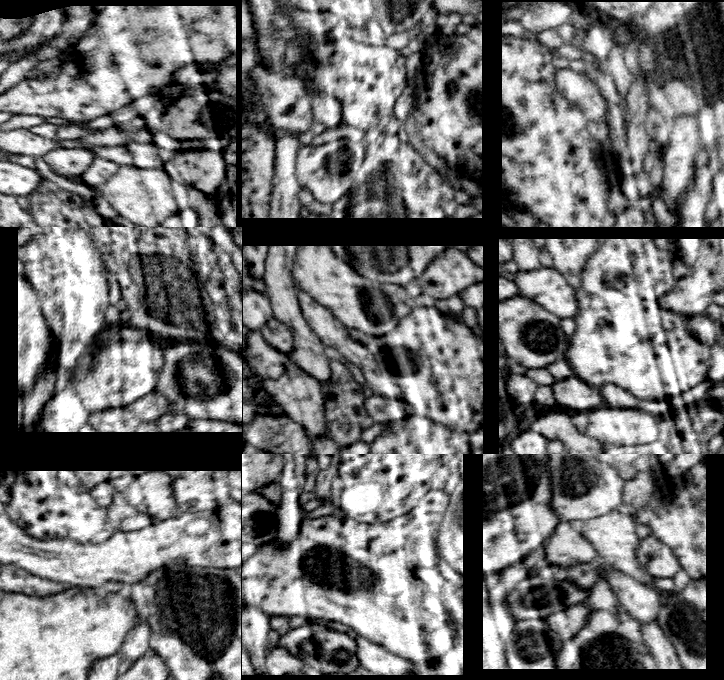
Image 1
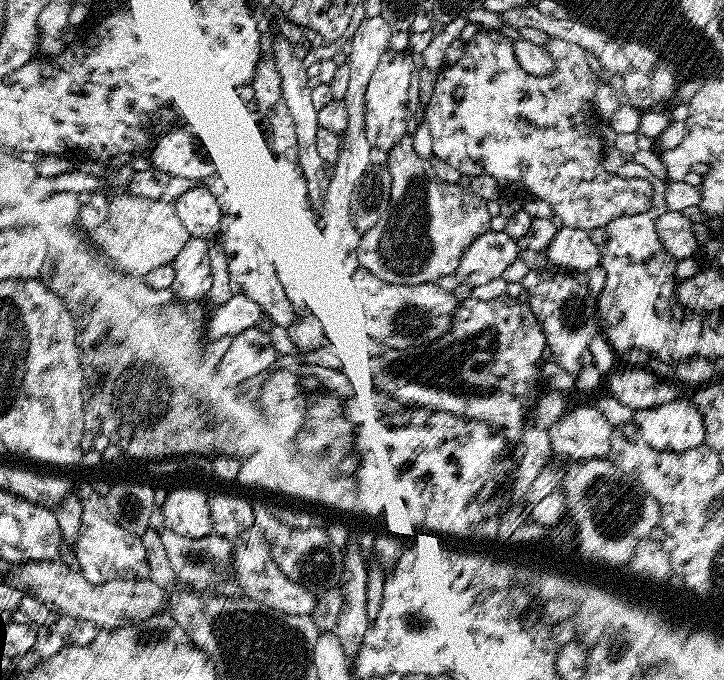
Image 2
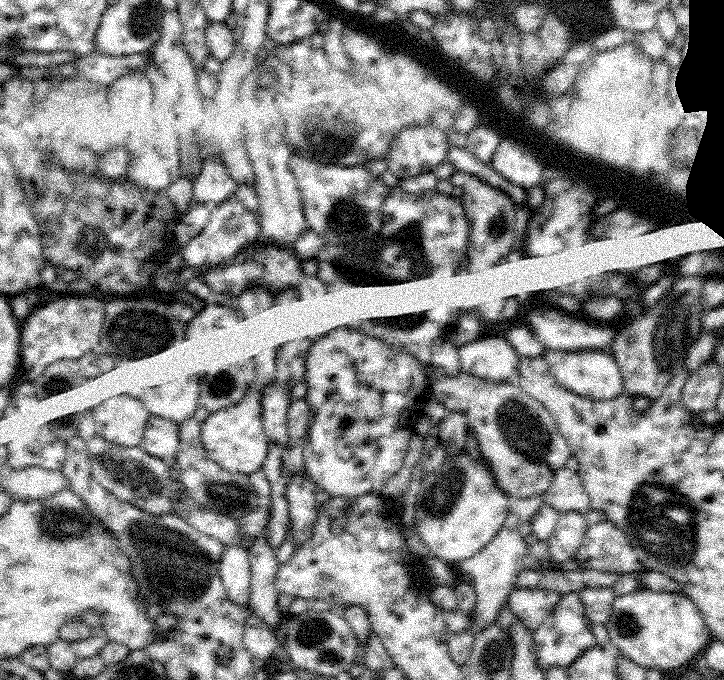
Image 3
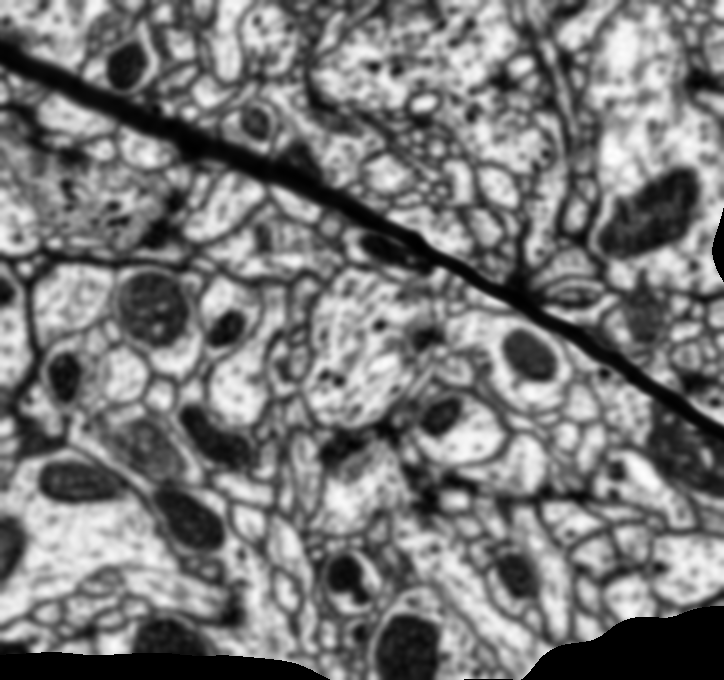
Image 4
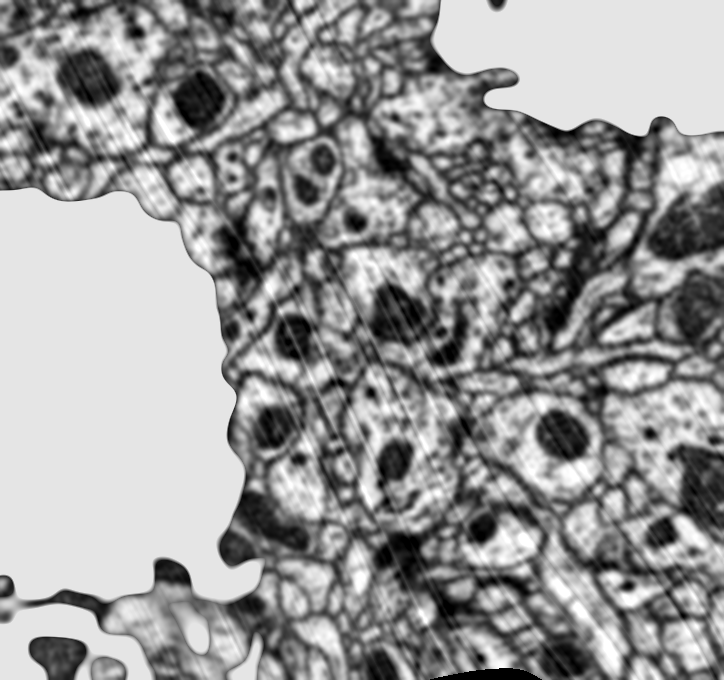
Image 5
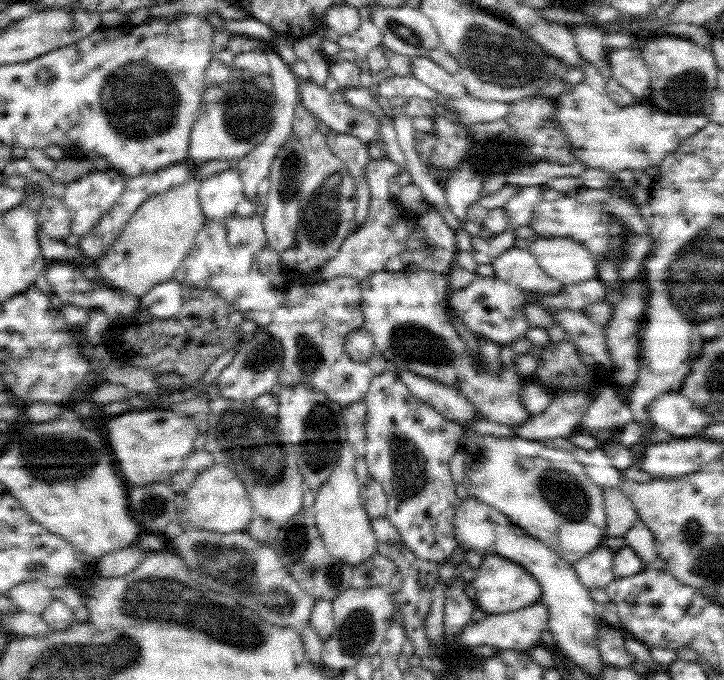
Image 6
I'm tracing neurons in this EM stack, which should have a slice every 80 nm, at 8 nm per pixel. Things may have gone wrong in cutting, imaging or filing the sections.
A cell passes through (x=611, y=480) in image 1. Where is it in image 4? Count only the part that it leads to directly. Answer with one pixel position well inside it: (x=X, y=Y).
(x=523, y=359)

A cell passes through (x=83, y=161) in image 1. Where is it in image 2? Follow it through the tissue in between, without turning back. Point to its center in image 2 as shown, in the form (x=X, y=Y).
(x=59, y=209)

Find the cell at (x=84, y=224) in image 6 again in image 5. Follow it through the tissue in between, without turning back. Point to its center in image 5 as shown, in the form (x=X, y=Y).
(x=67, y=185)

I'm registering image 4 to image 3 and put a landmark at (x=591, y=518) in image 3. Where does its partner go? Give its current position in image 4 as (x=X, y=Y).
(x=619, y=441)

